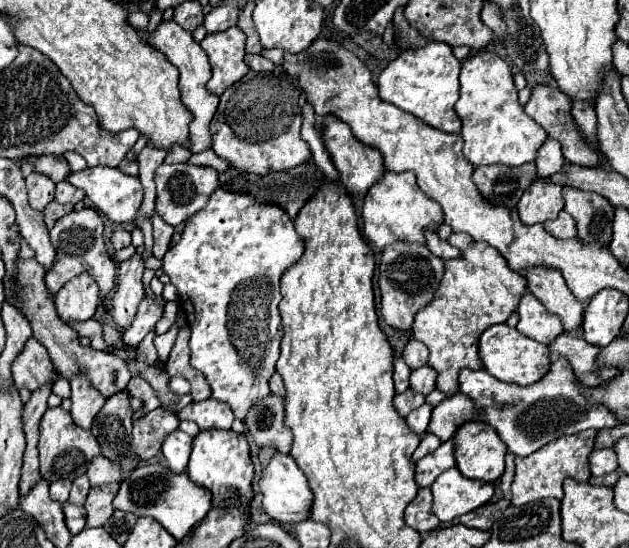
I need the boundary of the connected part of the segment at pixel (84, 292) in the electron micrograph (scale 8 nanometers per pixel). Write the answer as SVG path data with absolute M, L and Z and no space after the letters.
M89 272L71 278L57 294L55 308L61 320L87 320L93 318L99 306L99 286Z

